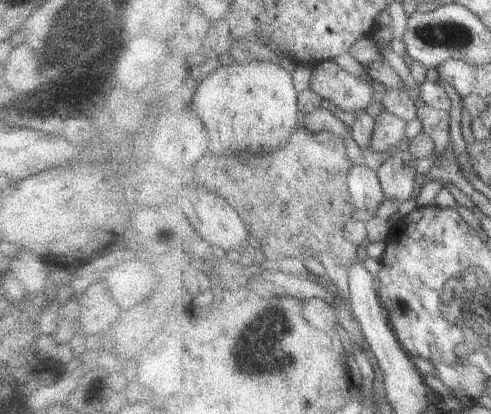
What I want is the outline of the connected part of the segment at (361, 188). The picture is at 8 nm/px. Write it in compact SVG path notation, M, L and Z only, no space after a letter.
M353 167L353 171L349 173L348 183L357 209L367 216L375 215L387 199L379 174L372 167Z

